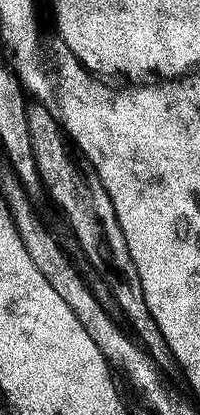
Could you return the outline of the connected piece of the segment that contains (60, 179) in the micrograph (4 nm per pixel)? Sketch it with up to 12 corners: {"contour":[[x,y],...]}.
{"contour":[[43,104],[28,108],[48,198],[85,254],[103,236],[144,344],[162,370],[176,361],[146,305],[114,204]]}

